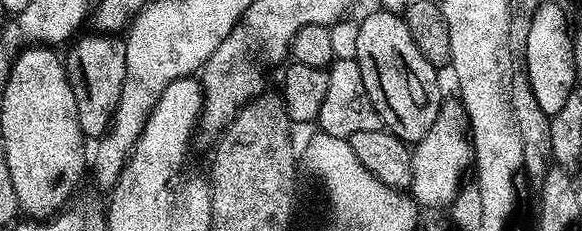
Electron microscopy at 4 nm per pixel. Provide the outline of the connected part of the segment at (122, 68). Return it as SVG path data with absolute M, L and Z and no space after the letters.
M110 33L93 34L83 39L75 38L69 44L70 52L64 55L64 66L76 97L76 113L82 134L87 140L97 141L110 130L120 105L126 76L126 44Z

